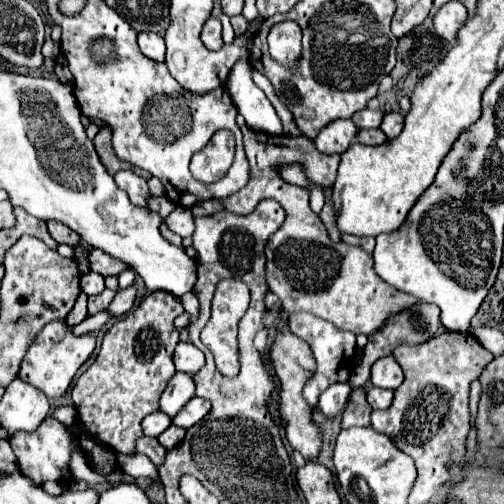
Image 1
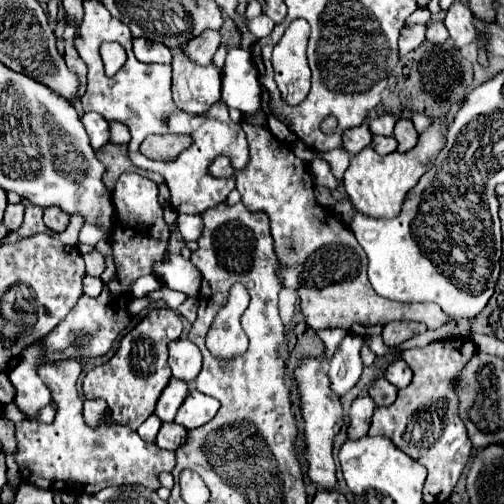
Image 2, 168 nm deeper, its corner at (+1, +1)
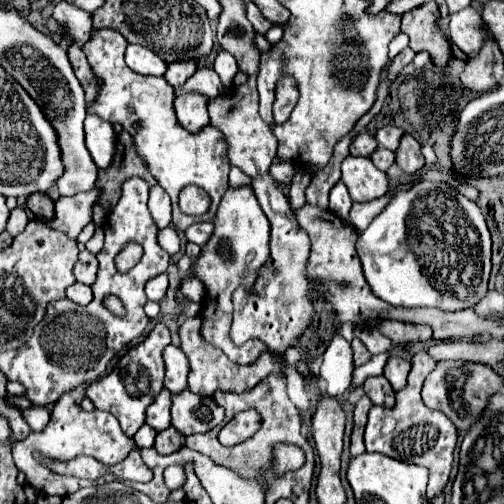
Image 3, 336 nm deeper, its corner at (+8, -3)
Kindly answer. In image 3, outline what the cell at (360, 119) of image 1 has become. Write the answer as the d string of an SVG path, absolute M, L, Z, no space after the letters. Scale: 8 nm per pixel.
M384 126L376 132L376 140L380 146L396 152L396 148L400 146L400 138L404 136L404 130L402 128L396 128L396 126Z

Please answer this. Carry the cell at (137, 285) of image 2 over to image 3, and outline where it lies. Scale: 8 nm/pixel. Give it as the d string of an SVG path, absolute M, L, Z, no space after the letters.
M160 274L160 276L152 278L146 284L146 296L148 296L148 300L160 302L164 298L164 294L166 294L166 288L168 288L168 274Z

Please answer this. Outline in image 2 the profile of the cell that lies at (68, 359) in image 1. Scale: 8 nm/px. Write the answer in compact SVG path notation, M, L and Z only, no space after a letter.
M65 358L57 362L45 362L39 366L39 376L51 390L51 398L57 404L57 414L51 424L35 420L23 420L15 424L17 440L17 465L21 478L45 488L65 490L73 496L93 494L107 486L143 484L151 490L159 488L157 474L171 472L175 466L175 454L161 450L157 444L147 444L129 426L107 426L109 412L101 420L97 430L83 422L83 400L77 394L77 378L83 370L81 358Z

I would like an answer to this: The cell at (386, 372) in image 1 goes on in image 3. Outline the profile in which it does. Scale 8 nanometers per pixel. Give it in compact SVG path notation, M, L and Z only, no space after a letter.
M388 358L386 366L384 366L384 376L388 378L388 382L392 384L392 388L396 392L406 384L408 372L410 372L410 364L402 358Z

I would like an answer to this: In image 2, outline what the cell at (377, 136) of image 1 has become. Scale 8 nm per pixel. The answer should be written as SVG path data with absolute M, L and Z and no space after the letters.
M373 136L371 148L375 148L375 152L383 156L383 154L395 152L397 150L397 142L395 142L393 136Z

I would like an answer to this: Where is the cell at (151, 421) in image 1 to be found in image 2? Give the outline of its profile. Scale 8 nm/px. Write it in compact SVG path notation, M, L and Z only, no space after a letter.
M151 414L151 416L137 428L137 432L139 432L139 436L141 436L145 442L155 442L155 436L157 436L157 432L159 432L159 426L161 426L161 420L159 420L155 414Z

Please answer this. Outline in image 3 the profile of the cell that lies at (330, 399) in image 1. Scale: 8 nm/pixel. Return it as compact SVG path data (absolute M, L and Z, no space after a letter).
M336 334L324 352L324 362L320 368L320 376L326 380L326 394L332 398L342 396L352 382L352 372L354 360L350 342Z

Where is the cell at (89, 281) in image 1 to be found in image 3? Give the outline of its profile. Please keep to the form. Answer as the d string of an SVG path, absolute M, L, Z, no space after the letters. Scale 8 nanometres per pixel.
M74 282L72 286L68 286L66 290L66 298L70 298L76 304L88 304L92 300L92 290L86 284Z

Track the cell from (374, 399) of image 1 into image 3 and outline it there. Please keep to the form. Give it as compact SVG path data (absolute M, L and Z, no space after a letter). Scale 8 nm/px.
M370 376L364 382L364 392L374 404L380 404L386 408L394 406L394 390L384 376Z

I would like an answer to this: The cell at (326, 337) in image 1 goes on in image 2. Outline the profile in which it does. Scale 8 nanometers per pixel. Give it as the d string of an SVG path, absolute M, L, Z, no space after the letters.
M325 328L325 330L317 330L315 334L325 344L325 360L331 360L333 354L337 352L341 340L347 336L347 330L343 330L343 328Z

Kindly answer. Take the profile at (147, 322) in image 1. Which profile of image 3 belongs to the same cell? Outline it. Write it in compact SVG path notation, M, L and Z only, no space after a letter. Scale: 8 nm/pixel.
M156 324L156 328L148 334L148 338L144 338L138 346L128 350L108 376L86 386L86 396L94 402L94 406L98 410L106 410L114 414L122 426L122 432L128 438L134 438L134 434L140 430L140 426L144 424L146 408L154 402L154 398L162 390L162 380L164 380L162 352L168 344L170 344L168 328L164 324Z

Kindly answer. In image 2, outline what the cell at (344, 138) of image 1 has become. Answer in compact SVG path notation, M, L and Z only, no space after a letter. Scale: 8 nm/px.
M361 124L361 126L355 126L355 128L349 128L343 132L343 144L341 148L347 150L349 154L357 154L359 150L363 150L365 146L371 144L371 132L367 128L367 124Z

